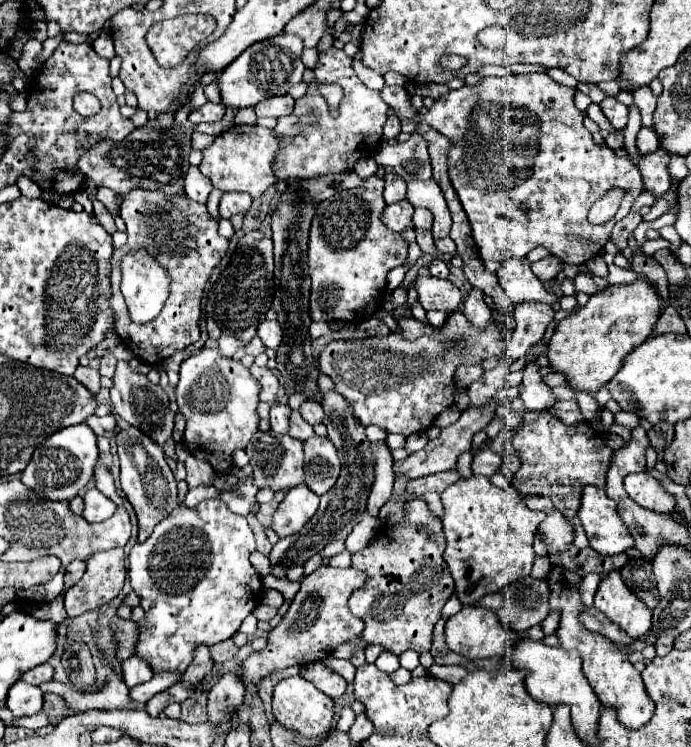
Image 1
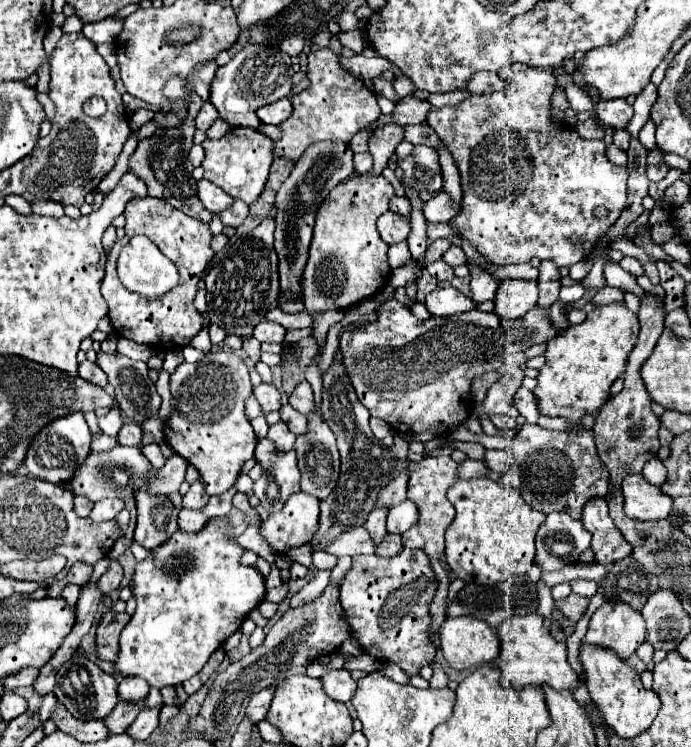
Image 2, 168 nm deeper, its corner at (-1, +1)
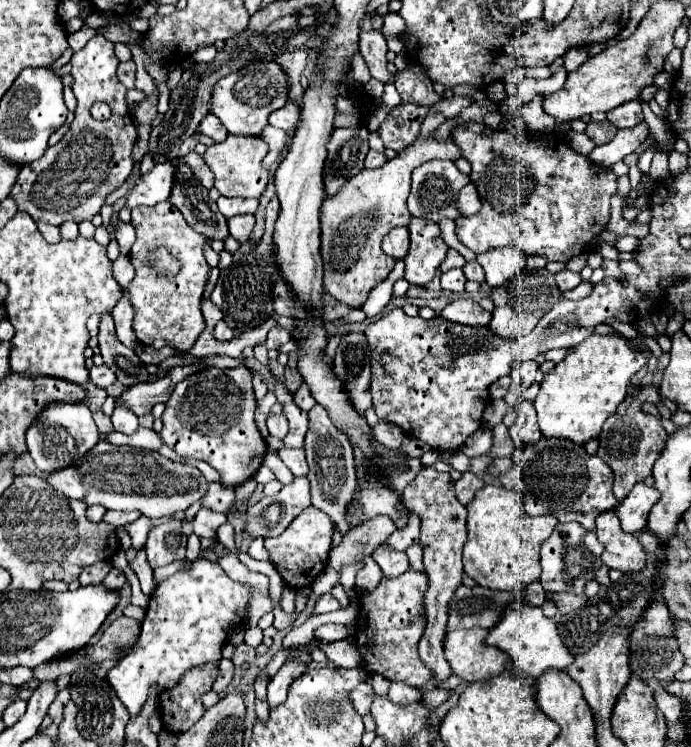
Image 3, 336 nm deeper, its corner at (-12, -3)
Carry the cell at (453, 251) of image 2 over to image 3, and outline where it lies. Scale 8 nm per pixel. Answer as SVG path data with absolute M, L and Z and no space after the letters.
M476 261L466 263L466 267L464 267L462 271L466 273L466 279L468 279L468 281L484 283L484 269L480 269L480 263L476 263Z

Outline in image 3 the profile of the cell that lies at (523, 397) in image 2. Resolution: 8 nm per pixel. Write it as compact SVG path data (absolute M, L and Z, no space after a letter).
M522 403L518 409L518 421L512 427L512 437L518 441L518 447L524 445L532 445L536 441L540 441L540 431L538 431L538 423L536 423L536 411L532 403Z

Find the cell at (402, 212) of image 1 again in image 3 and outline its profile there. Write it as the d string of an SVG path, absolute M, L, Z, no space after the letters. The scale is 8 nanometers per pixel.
M396 227L396 229L392 229L384 237L384 241L382 241L382 251L388 257L394 257L394 259L404 259L404 255L408 253L408 247L410 247L408 227Z

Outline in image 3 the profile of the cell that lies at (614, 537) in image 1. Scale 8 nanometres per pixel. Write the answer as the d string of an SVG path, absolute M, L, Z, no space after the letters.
M606 511L596 519L596 535L604 545L602 563L606 567L622 573L634 573L646 565L646 551L642 543L634 535L622 531L614 511Z

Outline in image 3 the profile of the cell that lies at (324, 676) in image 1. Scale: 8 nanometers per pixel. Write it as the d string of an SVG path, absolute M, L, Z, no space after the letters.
M360 683L352 693L350 693L350 699L352 699L352 705L354 709L364 717L370 713L370 705L374 701L374 689L370 683Z

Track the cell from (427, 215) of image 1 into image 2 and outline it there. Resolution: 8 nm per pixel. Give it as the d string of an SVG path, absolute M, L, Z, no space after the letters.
M439 193L423 205L423 215L427 223L449 223L457 215L457 207L445 193Z

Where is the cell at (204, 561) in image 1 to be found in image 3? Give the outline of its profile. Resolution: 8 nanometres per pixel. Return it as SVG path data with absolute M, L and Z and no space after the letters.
M198 559L192 569L174 573L156 587L146 609L138 647L120 659L106 675L106 681L128 709L130 719L140 713L150 685L156 685L160 691L170 689L188 669L222 659L220 649L226 643L226 633L244 623L248 599L250 589L246 585L238 585L218 563L206 559Z

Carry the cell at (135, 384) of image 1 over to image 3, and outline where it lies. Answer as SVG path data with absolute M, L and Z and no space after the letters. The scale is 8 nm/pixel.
M102 313L100 319L100 333L98 333L98 349L104 357L104 363L116 373L118 381L132 387L136 383L144 383L148 379L148 371L138 355L124 347L114 331L112 313Z

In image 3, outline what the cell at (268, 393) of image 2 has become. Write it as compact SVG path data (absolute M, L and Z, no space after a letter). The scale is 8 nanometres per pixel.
M270 415L268 421L266 421L266 425L268 425L268 433L272 437L284 439L286 433L288 433L288 421L286 421L284 415Z

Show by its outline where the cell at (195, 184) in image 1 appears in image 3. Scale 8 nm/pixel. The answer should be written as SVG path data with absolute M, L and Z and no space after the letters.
M220 197L216 203L218 203L220 213L226 219L230 219L234 215L242 215L242 213L256 213L256 209L258 209L258 199L230 199L230 197Z

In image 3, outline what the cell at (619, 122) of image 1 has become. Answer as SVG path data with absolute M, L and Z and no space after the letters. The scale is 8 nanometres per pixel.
M628 101L612 111L608 111L608 121L616 127L616 129L630 129L638 123L644 121L642 117L642 109L640 109L640 101Z

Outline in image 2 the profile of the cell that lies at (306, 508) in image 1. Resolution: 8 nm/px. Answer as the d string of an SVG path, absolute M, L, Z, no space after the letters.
M303 491L293 493L285 501L283 509L271 513L263 525L261 535L271 543L275 553L283 553L285 547L299 547L311 541L319 521L319 499Z

